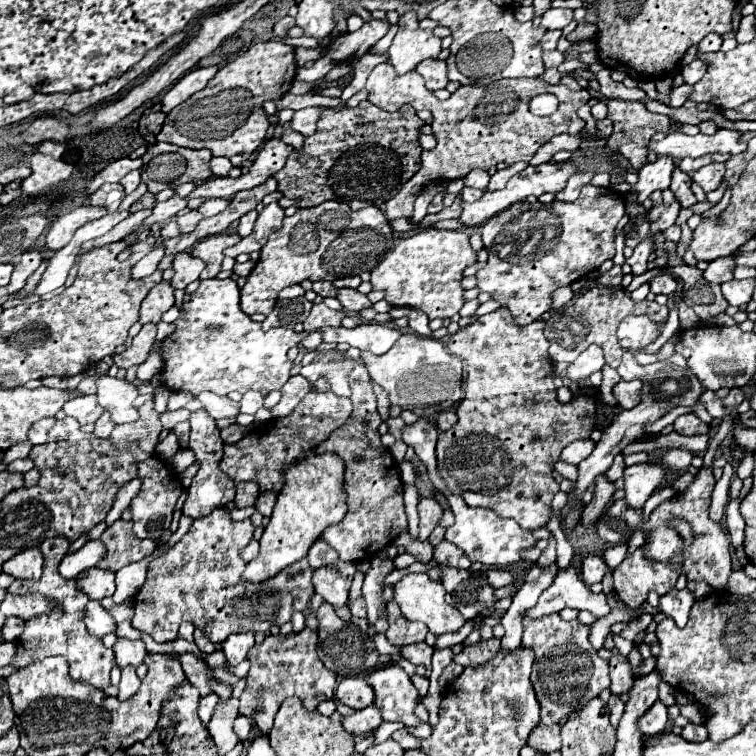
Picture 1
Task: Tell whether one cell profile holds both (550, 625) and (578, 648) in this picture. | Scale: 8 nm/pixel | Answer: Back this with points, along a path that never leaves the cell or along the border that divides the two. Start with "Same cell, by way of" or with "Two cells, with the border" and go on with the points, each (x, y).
Same cell, by way of (567, 633)

